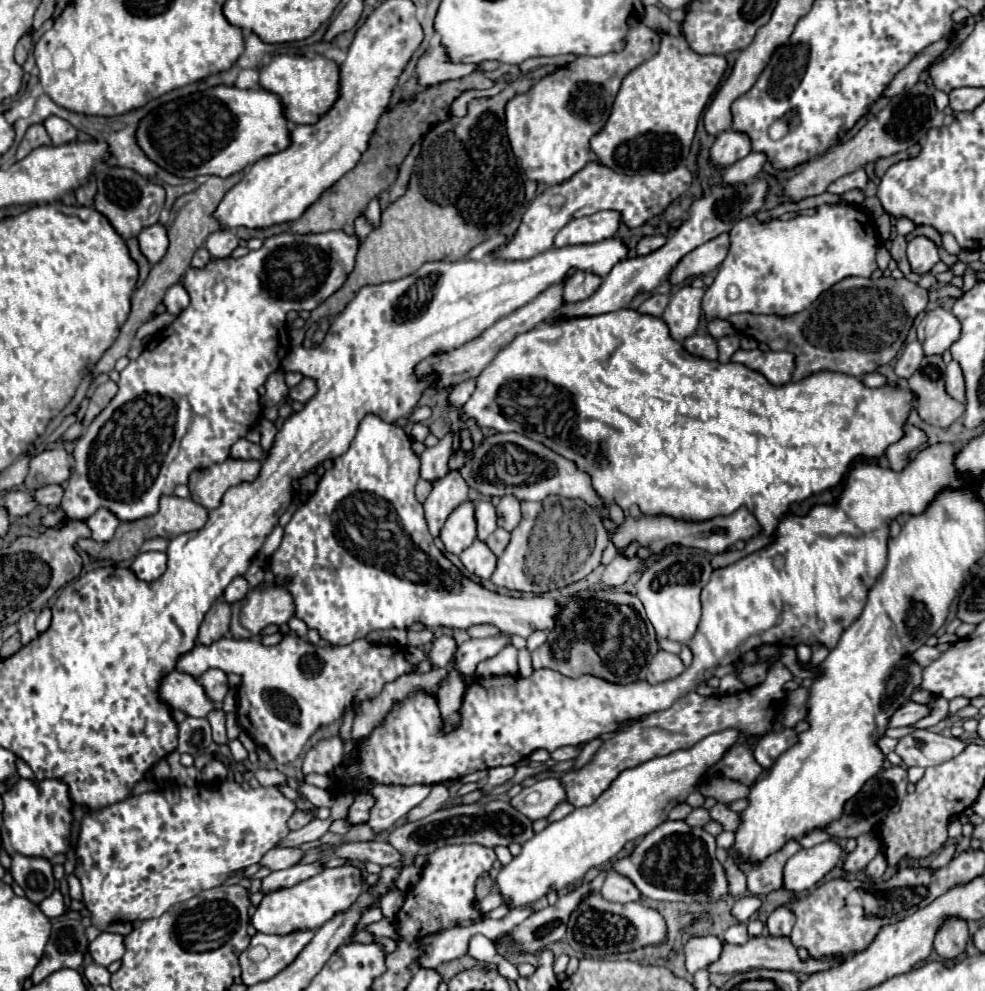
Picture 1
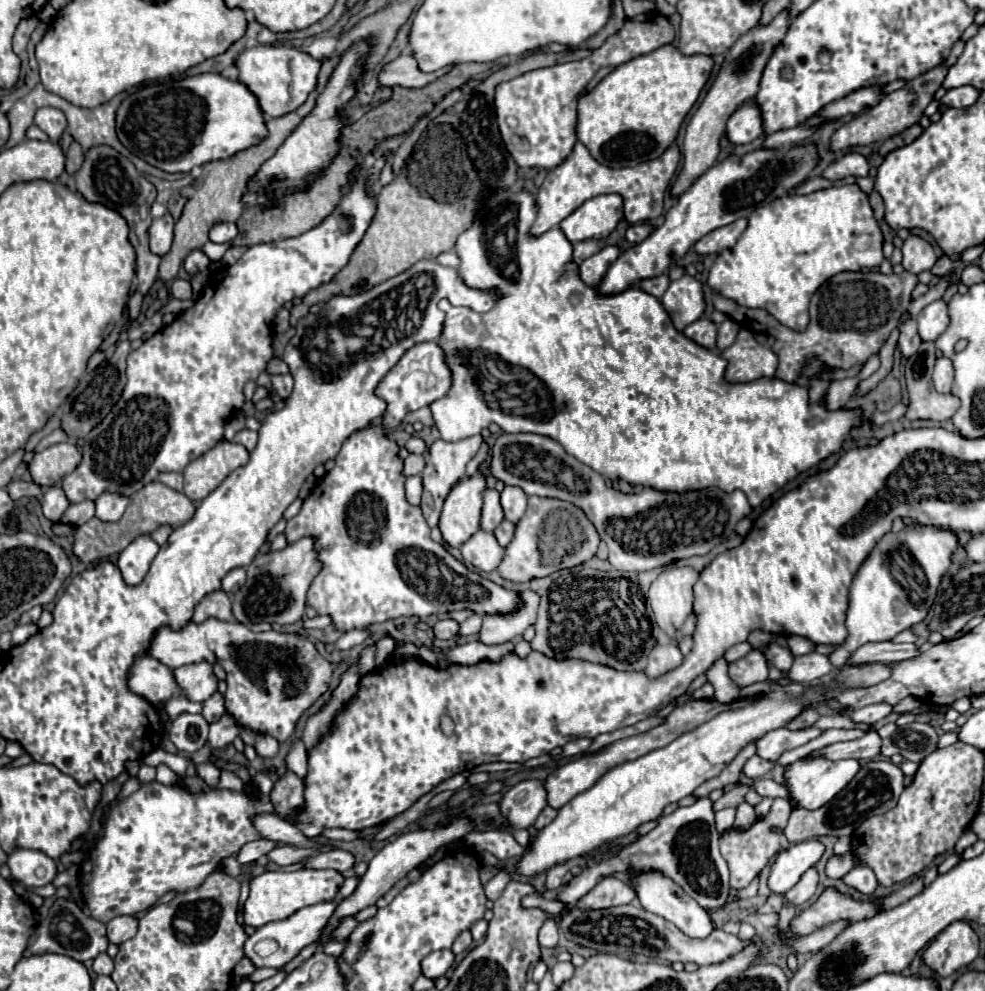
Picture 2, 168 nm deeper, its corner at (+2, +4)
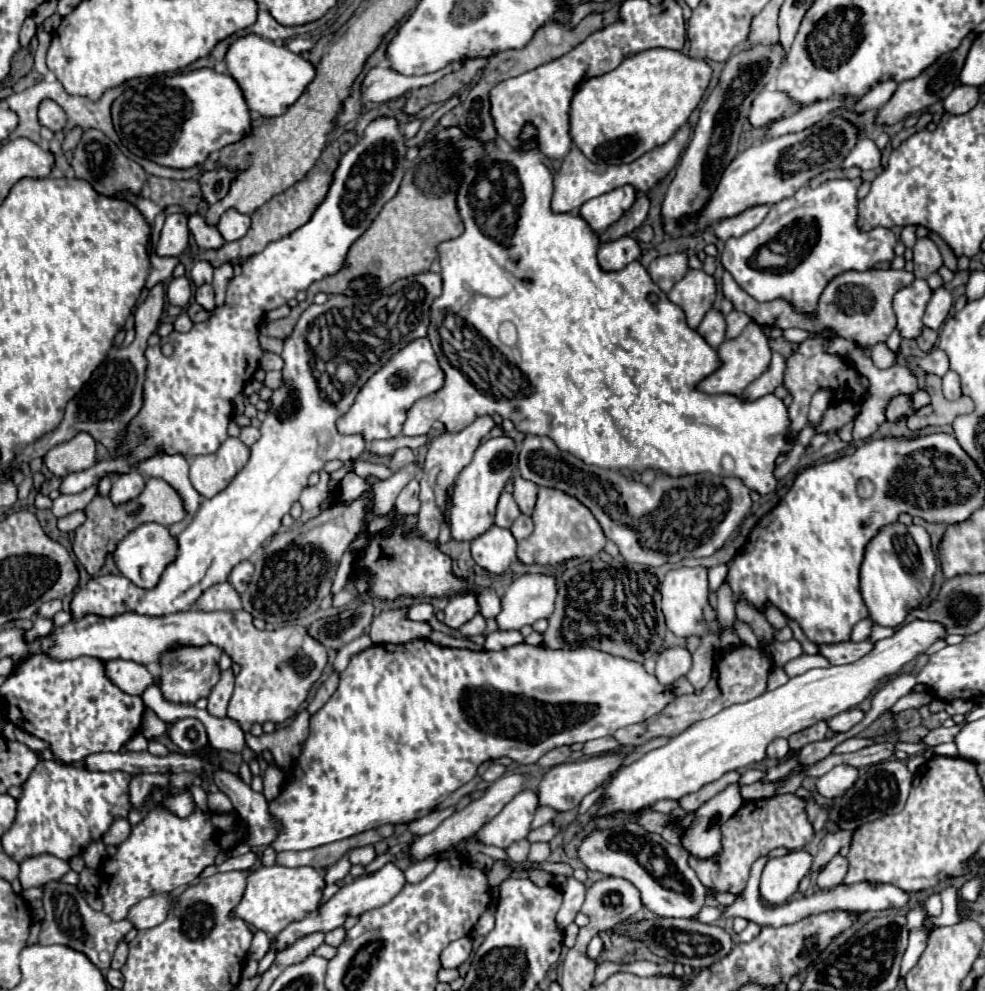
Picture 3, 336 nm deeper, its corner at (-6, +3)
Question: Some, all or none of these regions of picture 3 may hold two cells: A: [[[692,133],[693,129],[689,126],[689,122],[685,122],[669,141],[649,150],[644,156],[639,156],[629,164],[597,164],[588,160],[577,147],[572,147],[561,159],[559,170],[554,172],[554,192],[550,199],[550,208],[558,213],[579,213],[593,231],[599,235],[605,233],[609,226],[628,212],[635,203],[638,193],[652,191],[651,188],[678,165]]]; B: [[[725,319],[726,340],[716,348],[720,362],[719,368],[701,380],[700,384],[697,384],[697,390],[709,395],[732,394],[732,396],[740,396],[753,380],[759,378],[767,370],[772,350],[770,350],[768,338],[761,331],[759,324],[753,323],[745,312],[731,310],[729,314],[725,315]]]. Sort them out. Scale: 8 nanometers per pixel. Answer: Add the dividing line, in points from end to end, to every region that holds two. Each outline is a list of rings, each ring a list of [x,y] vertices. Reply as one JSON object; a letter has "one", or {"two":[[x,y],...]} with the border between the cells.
{"A":{"two":[[638,192],[631,185],[625,183],[587,199],[580,206],[578,212]]},"B":{"two":[[751,322],[738,335],[726,339]]}}

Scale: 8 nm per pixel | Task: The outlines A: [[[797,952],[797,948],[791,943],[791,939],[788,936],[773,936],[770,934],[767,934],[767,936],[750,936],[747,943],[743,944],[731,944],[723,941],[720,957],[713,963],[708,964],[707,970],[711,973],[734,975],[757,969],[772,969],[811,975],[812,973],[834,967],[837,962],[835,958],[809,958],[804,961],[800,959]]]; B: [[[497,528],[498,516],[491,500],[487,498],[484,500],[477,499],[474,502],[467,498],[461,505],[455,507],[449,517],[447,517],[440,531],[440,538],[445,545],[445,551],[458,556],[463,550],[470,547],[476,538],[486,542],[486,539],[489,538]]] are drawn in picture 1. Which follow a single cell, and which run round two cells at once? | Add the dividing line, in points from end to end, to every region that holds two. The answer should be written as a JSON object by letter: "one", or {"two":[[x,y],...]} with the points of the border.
{"A":"one","B":{"two":[[475,501],[474,519],[477,537]]}}

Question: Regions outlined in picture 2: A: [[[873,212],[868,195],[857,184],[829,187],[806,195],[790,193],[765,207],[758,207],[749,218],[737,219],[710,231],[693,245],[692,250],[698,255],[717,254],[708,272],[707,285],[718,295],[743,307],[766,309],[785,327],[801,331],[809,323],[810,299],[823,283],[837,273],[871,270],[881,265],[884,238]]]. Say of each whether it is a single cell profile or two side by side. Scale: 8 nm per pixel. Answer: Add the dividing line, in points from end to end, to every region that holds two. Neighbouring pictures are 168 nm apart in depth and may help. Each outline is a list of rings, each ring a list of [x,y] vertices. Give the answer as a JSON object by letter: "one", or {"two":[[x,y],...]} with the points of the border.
{"A":{"two":[[748,218],[742,233],[732,245],[717,254]]}}

